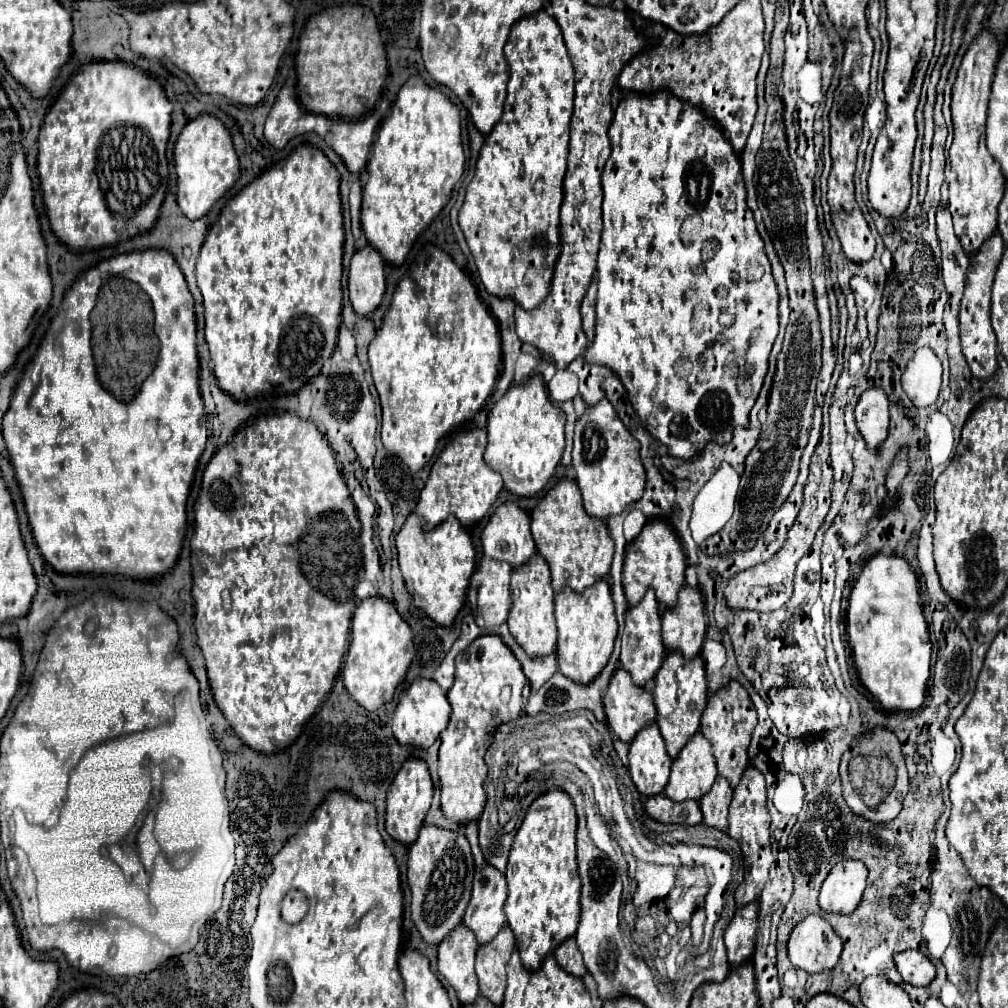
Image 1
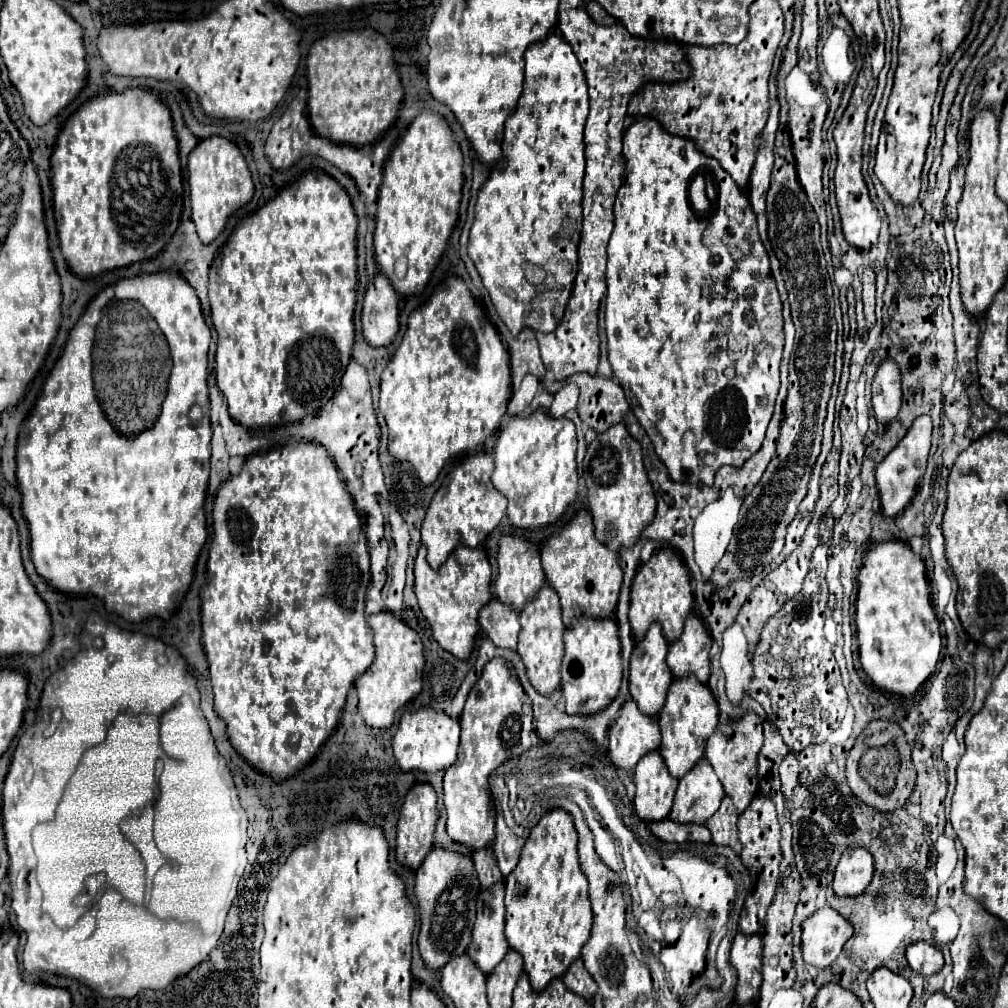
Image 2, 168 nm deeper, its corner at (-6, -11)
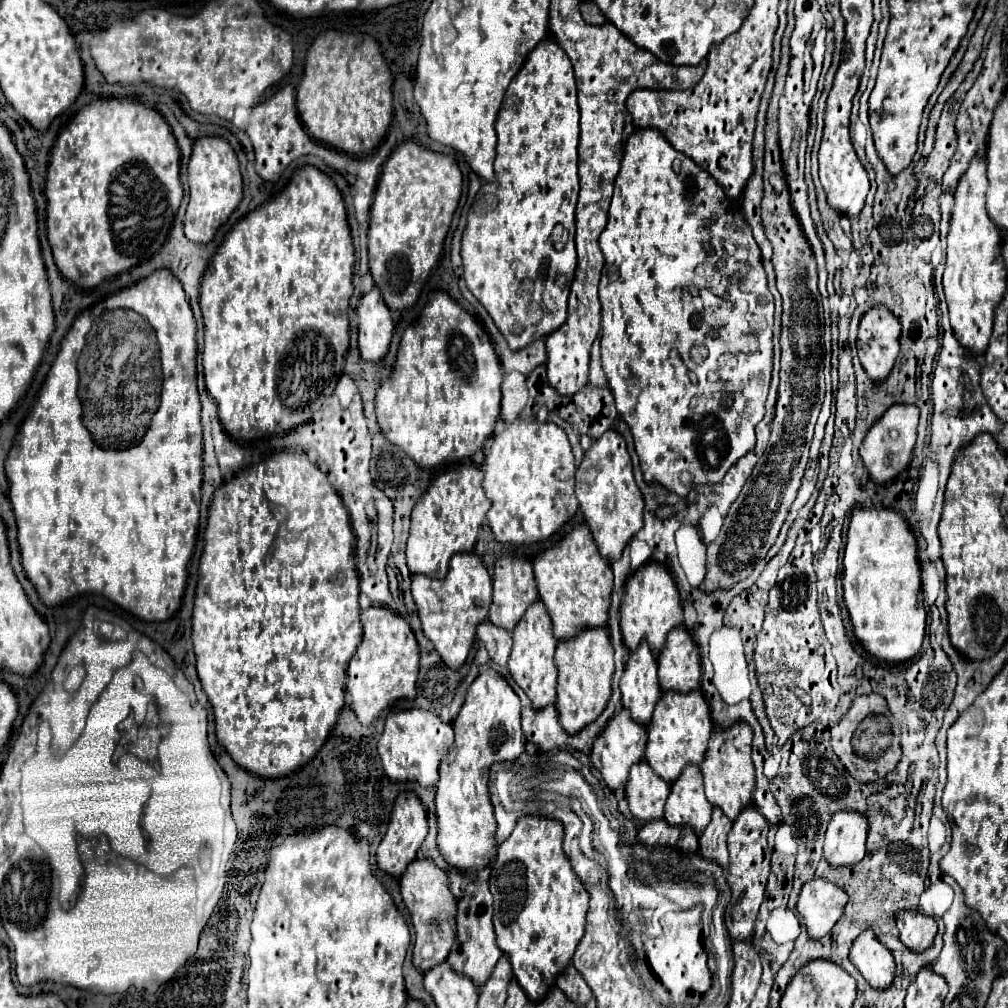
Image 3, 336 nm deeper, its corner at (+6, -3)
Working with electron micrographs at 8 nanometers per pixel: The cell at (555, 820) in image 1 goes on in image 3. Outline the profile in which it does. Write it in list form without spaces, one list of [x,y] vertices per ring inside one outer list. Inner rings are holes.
[[[524,816],[516,822],[512,834],[500,844],[490,872],[490,892],[494,896],[494,930],[498,948],[510,958],[518,984],[530,1000],[542,1000],[544,992],[556,984],[556,976],[572,962],[574,950],[586,932],[588,892],[576,876],[568,856],[562,850],[564,826],[550,818]]]

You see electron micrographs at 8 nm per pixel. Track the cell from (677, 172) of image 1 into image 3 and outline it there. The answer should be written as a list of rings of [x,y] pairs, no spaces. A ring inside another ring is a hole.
[[[636,130],[628,144],[626,144],[626,150],[624,150],[624,158],[622,158],[622,168],[616,176],[616,182],[614,182],[614,196],[612,196],[612,204],[610,204],[610,212],[608,212],[608,224],[600,236],[600,248],[604,252],[604,258],[606,258],[606,264],[604,264],[604,270],[601,272],[600,277],[600,303],[601,303],[601,336],[600,338],[600,352],[602,352],[602,368],[606,372],[606,378],[608,378],[608,386],[612,390],[612,396],[616,400],[616,410],[618,414],[624,418],[624,422],[630,426],[630,432],[634,436],[634,446],[636,446],[636,452],[638,452],[638,458],[640,458],[640,466],[642,466],[642,474],[644,474],[644,482],[648,484],[658,484],[658,486],[664,486],[668,492],[672,494],[678,494],[680,498],[686,498],[688,492],[698,486],[698,484],[718,484],[722,482],[724,474],[728,472],[728,468],[742,456],[746,456],[754,446],[756,446],[756,436],[754,436],[754,428],[756,424],[764,418],[764,402],[766,402],[766,396],[768,396],[768,388],[770,388],[770,378],[772,378],[772,314],[774,314],[774,298],[768,290],[768,284],[766,284],[766,272],[764,272],[764,266],[762,266],[762,260],[760,260],[760,248],[752,236],[752,230],[748,226],[748,222],[744,220],[742,216],[742,210],[738,206],[736,200],[730,200],[728,196],[724,196],[724,190],[716,184],[716,180],[700,166],[696,166],[688,156],[684,156],[682,152],[676,152],[668,142],[666,138],[656,132],[656,130]],[[706,420],[714,420],[714,436],[704,436],[710,428],[710,424],[704,424]]]

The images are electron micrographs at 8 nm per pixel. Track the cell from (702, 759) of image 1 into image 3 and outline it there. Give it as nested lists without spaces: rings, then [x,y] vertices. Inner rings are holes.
[[[686,766],[680,778],[672,784],[666,800],[664,820],[672,826],[688,826],[700,834],[712,818],[712,806],[704,796],[702,774],[698,766]]]

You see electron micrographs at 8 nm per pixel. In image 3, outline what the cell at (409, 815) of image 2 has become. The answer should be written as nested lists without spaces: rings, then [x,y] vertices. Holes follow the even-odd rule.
[[[402,792],[394,802],[388,832],[384,834],[384,838],[382,838],[382,842],[380,842],[378,850],[376,850],[378,868],[384,870],[386,874],[394,876],[394,878],[400,878],[404,868],[418,856],[418,848],[422,846],[426,834],[428,834],[426,808],[422,806],[422,802],[418,800],[418,796],[414,792]]]

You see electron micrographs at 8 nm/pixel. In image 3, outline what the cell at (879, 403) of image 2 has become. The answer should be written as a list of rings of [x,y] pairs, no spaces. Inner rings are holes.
[[[884,306],[868,308],[858,326],[858,358],[874,382],[882,382],[898,356],[902,326]]]

